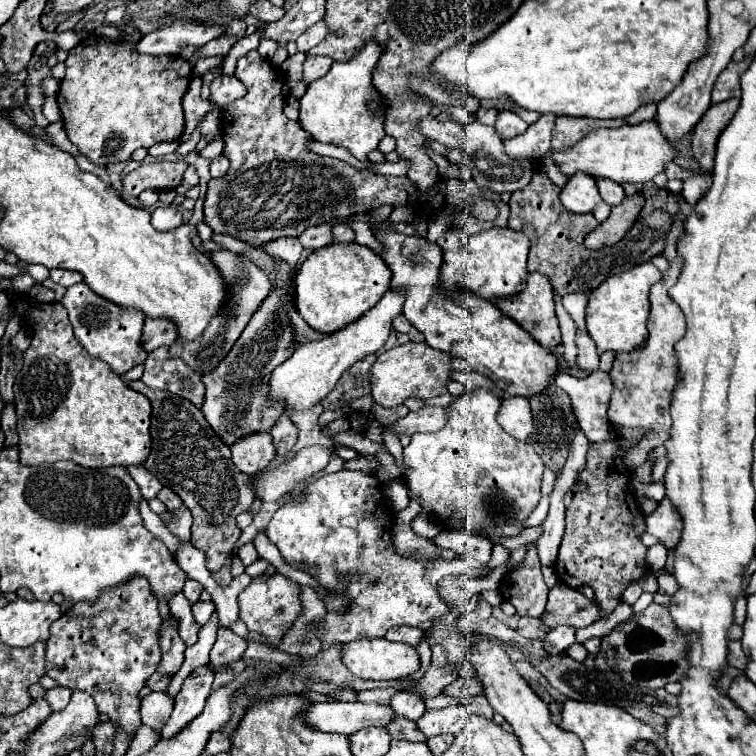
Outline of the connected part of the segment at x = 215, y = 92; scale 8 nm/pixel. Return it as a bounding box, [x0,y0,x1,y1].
[211,74,245,108]

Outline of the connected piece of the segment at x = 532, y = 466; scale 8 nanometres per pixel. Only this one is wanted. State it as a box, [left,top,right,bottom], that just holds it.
[403,388,543,544]

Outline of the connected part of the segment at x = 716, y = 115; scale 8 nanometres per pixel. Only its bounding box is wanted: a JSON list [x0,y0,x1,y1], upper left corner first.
[691,98,739,170]

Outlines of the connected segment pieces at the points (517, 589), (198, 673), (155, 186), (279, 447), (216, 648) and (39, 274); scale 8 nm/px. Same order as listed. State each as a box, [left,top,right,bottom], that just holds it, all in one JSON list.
[[499,543,549,618],[161,666,213,740],[123,162,185,196],[271,414,297,456],[210,627,247,669],[17,262,49,282]]

